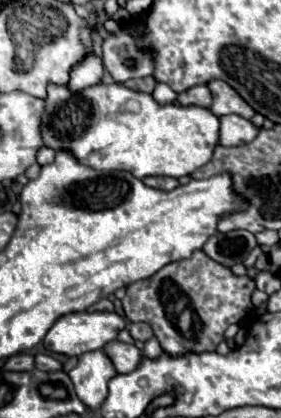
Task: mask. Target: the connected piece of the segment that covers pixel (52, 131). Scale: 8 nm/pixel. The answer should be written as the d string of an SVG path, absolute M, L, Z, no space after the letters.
M49 84L45 110L41 114L41 138L43 146L51 150L67 150L79 164L95 170L123 170L135 178L145 176L173 176L181 178L191 174L199 166L211 160L211 150L219 144L219 118L207 108L167 104L159 106L151 94L129 90L123 84L93 84L81 92L69 90L69 86Z

